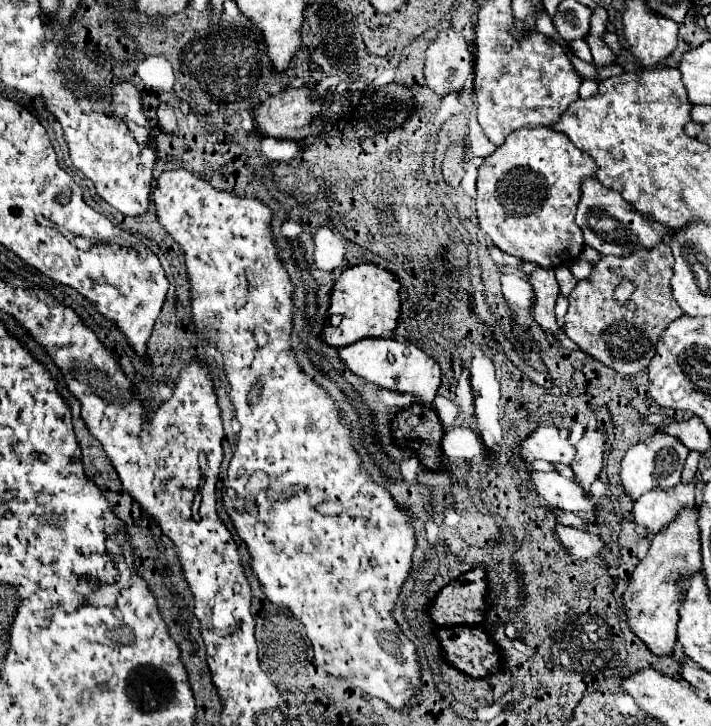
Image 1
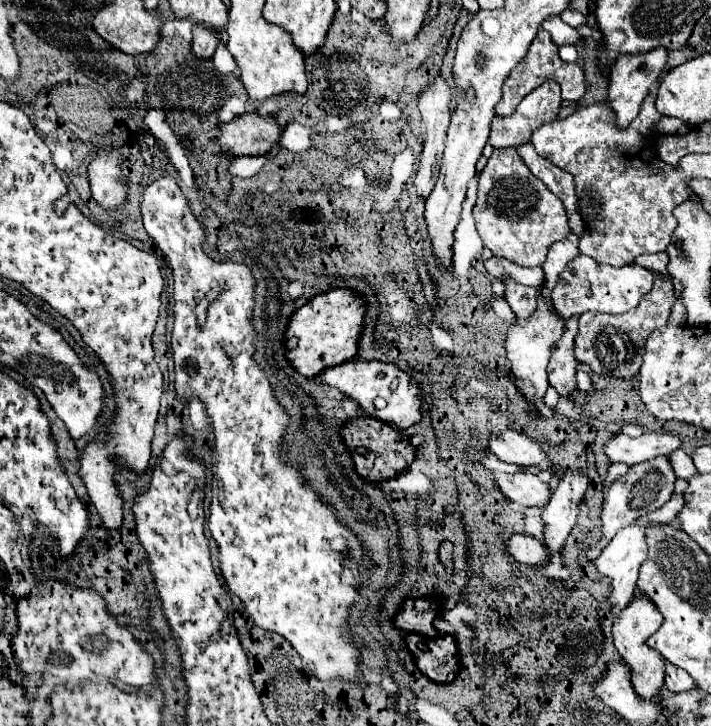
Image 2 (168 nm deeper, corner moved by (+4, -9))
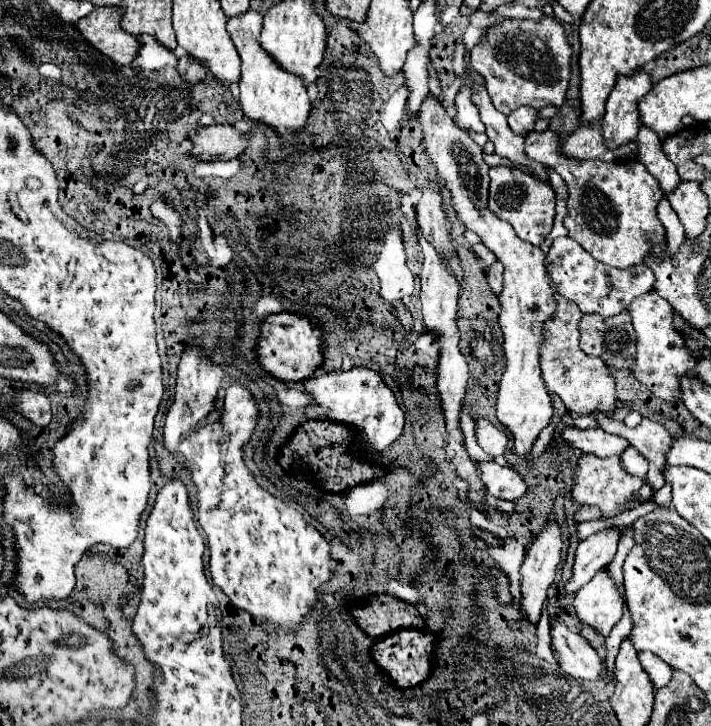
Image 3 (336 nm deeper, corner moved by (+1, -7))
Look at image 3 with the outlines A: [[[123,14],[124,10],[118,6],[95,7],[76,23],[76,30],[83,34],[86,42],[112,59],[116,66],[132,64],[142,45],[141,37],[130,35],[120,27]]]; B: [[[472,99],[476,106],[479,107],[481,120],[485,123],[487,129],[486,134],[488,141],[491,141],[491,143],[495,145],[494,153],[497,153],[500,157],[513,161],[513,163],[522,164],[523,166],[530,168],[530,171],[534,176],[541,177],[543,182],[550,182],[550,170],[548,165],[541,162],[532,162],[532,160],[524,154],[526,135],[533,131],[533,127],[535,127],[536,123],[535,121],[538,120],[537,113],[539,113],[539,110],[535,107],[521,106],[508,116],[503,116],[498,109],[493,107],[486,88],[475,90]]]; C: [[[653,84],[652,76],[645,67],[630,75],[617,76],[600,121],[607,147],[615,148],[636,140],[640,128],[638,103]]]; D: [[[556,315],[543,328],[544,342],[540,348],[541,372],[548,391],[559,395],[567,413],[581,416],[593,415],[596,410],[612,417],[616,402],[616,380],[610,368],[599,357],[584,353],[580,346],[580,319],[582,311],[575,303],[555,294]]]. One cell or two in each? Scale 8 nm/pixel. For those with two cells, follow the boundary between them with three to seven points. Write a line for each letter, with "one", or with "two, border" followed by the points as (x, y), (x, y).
A: one
B: two, border (508, 116), (508, 126), (515, 133), (525, 136)
C: one
D: one

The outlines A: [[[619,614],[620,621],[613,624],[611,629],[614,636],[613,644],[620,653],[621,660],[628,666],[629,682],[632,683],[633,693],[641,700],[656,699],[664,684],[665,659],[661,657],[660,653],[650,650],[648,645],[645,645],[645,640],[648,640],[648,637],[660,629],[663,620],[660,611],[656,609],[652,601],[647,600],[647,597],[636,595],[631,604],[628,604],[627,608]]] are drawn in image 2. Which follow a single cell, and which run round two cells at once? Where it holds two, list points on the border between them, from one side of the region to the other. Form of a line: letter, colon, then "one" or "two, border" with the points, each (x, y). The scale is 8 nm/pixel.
A: one

